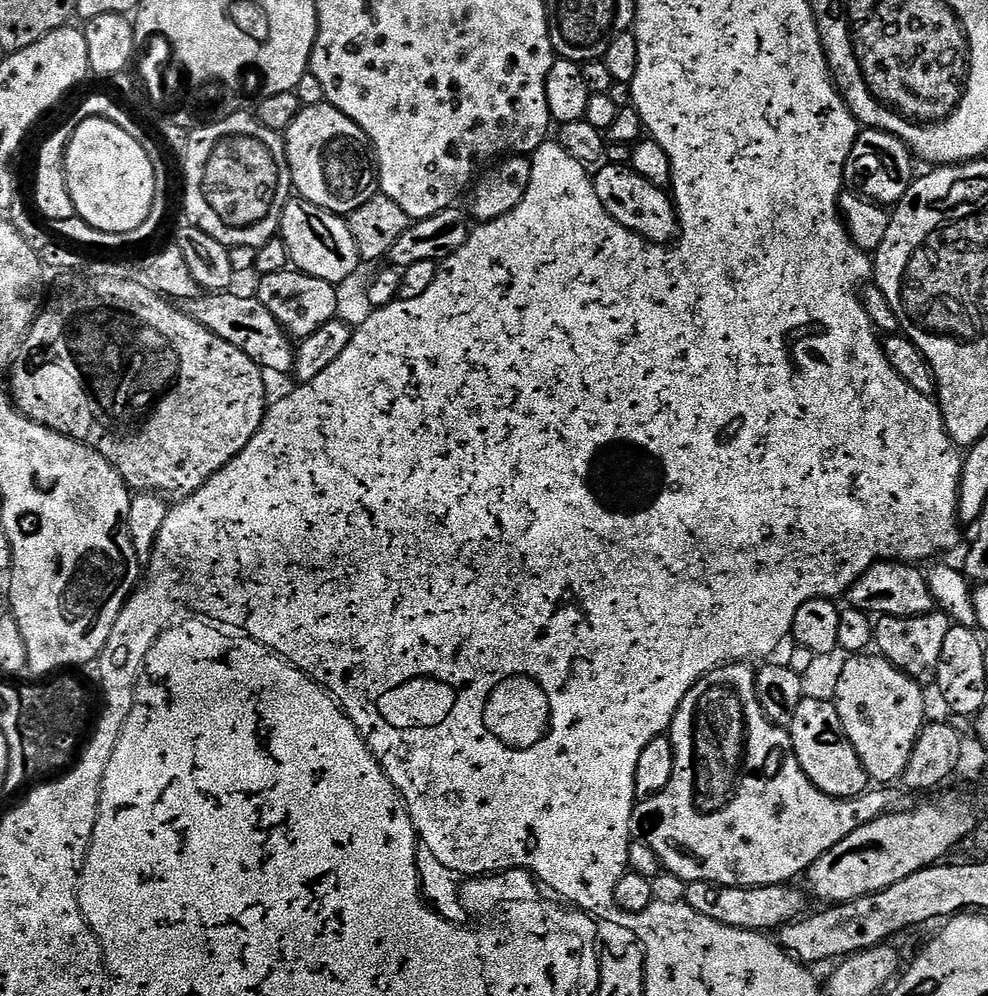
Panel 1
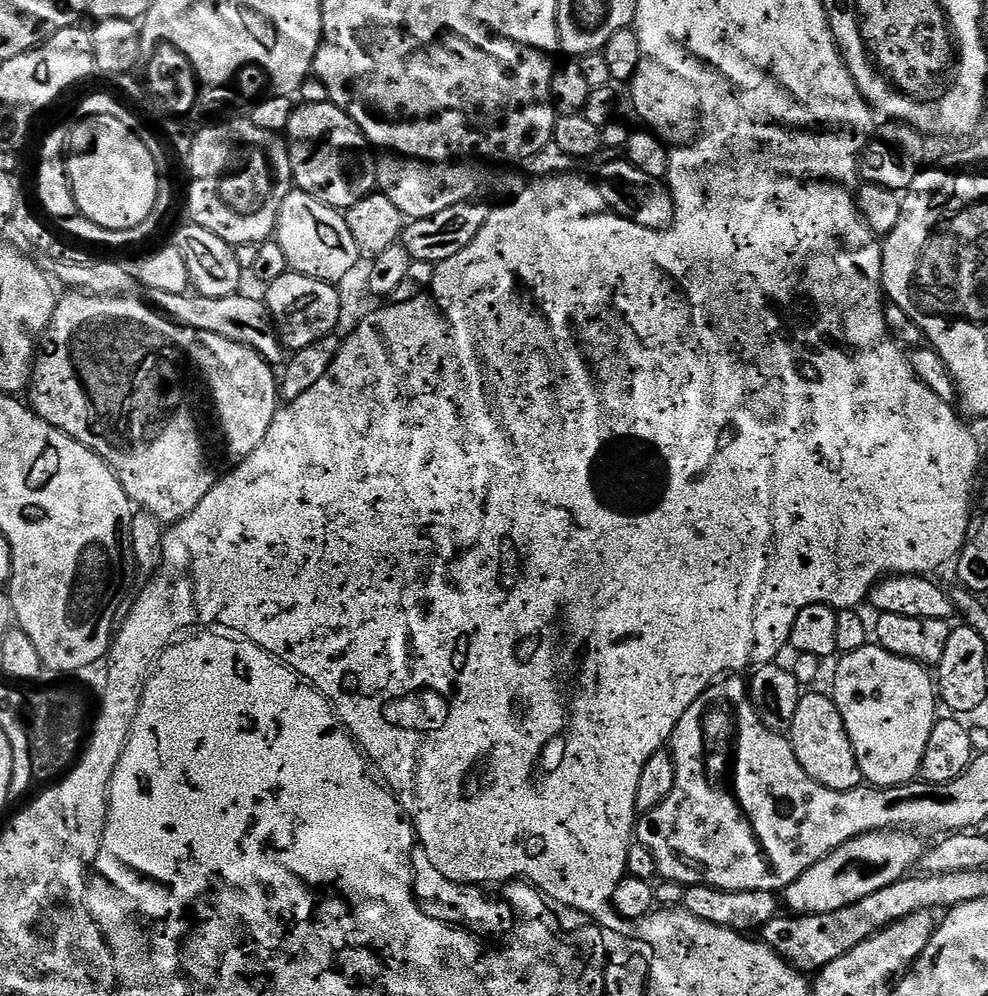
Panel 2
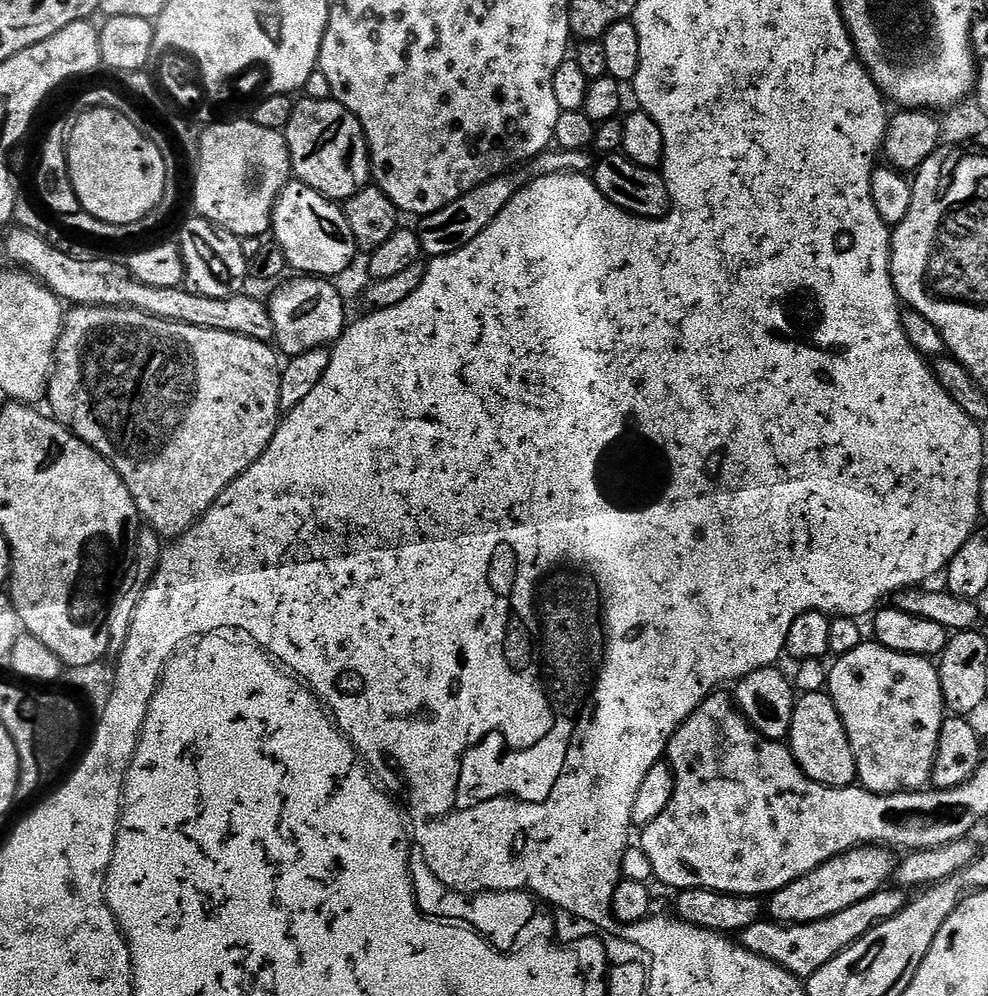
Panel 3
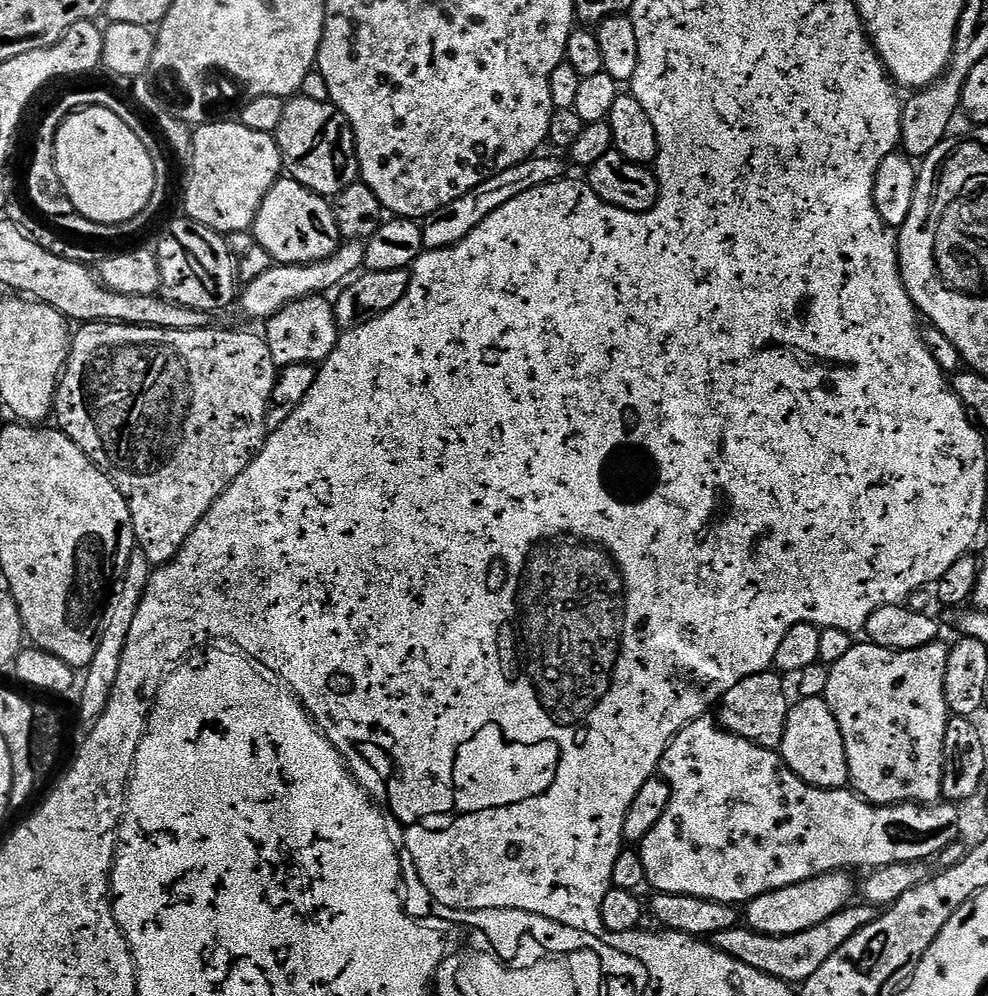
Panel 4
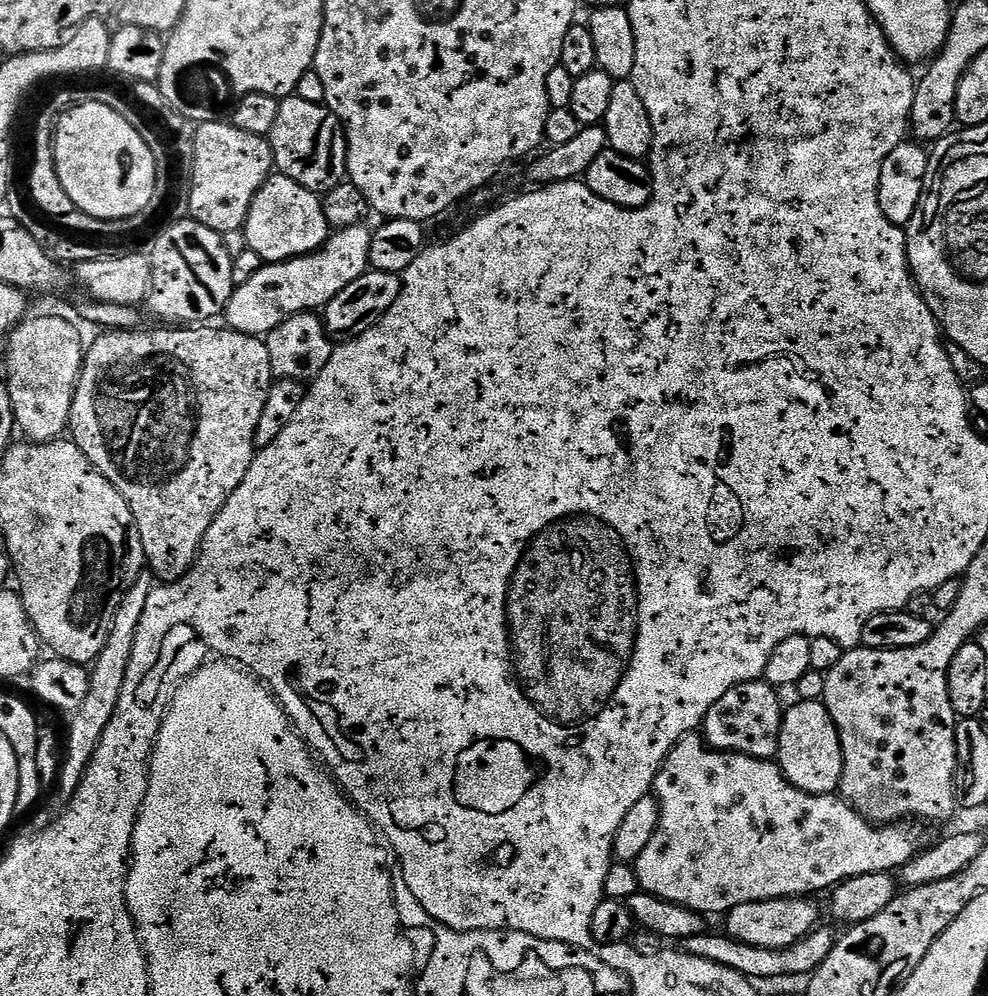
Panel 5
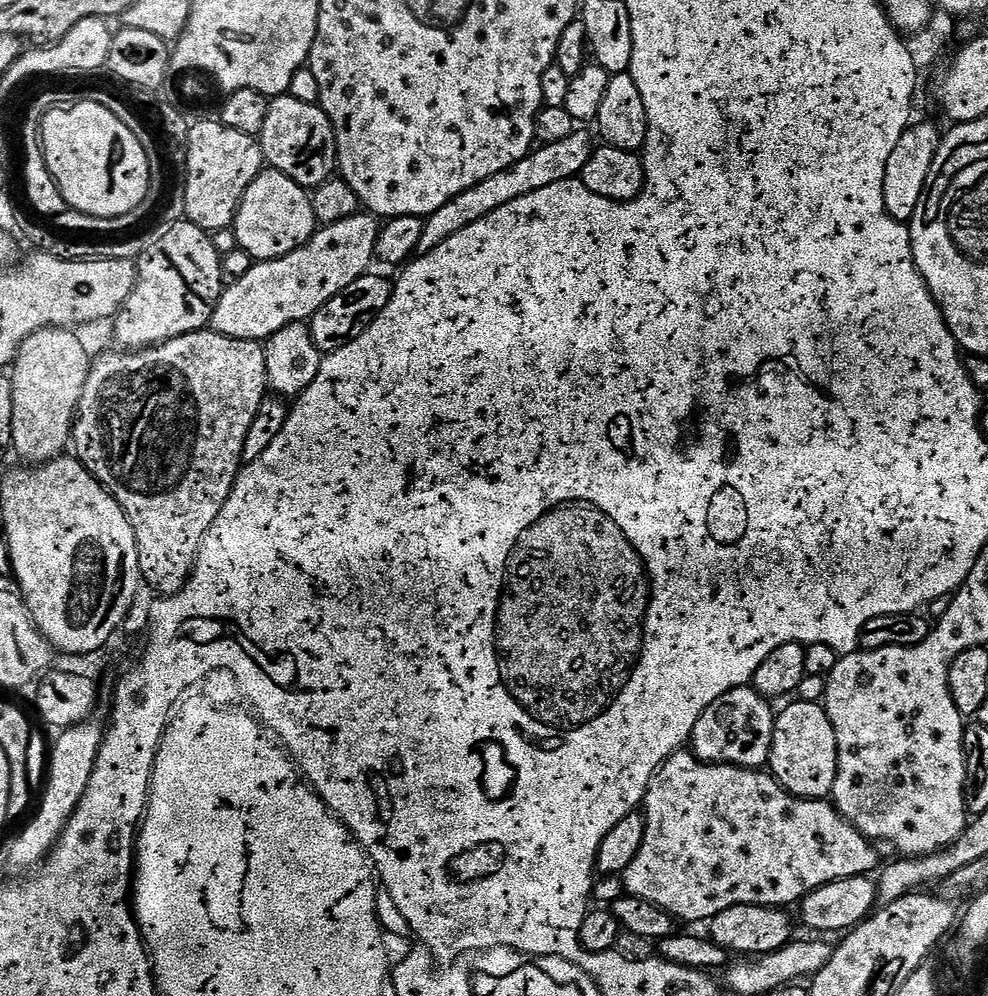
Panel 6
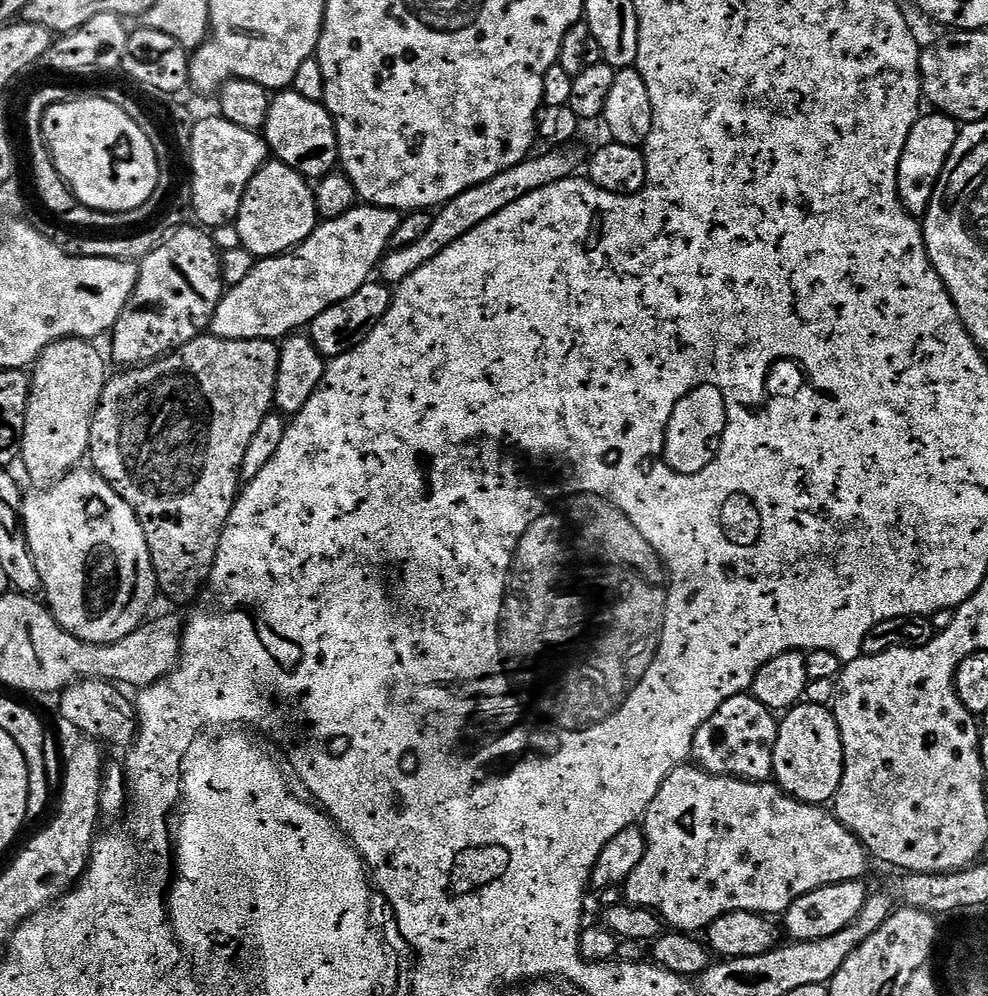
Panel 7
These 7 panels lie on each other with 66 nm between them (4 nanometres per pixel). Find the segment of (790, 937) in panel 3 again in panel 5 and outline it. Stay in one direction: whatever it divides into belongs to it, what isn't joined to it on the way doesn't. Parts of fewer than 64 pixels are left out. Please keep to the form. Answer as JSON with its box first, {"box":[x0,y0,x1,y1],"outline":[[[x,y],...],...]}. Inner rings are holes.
{"box":[683,926,836,980],"outline":[[[825,926],[817,927],[807,934],[803,939],[795,943],[794,946],[780,949],[778,951],[766,948],[752,947],[748,943],[740,943],[731,936],[722,933],[711,934],[705,932],[702,935],[695,935],[683,941],[683,949],[694,954],[696,957],[706,958],[708,961],[718,962],[719,965],[730,966],[731,969],[738,970],[744,976],[752,980],[770,980],[782,976],[805,976],[811,975],[822,962],[829,957],[830,950],[836,944],[836,934]]]}

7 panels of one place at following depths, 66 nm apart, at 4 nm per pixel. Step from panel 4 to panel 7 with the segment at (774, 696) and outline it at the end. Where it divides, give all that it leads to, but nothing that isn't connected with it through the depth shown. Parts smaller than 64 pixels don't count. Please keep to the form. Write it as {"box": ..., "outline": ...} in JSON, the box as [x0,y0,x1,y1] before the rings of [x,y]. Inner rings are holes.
{"box":[691,694,778,782],"outline":[[[751,694],[724,700],[694,734],[691,759],[714,776],[735,776],[741,780],[768,782],[774,773],[774,746],[778,738],[778,716]]]}

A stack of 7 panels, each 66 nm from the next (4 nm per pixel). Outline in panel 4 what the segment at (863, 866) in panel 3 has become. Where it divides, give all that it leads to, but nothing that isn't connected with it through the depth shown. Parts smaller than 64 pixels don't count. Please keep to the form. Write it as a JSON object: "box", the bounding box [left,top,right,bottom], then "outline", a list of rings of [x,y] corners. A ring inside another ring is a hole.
{"box":[742,870,853,936],"outline":[[[844,870],[828,872],[825,876],[815,876],[806,882],[762,894],[748,901],[742,912],[743,923],[758,934],[766,936],[794,935],[810,930],[853,903],[852,880],[848,876],[851,875]]]}

